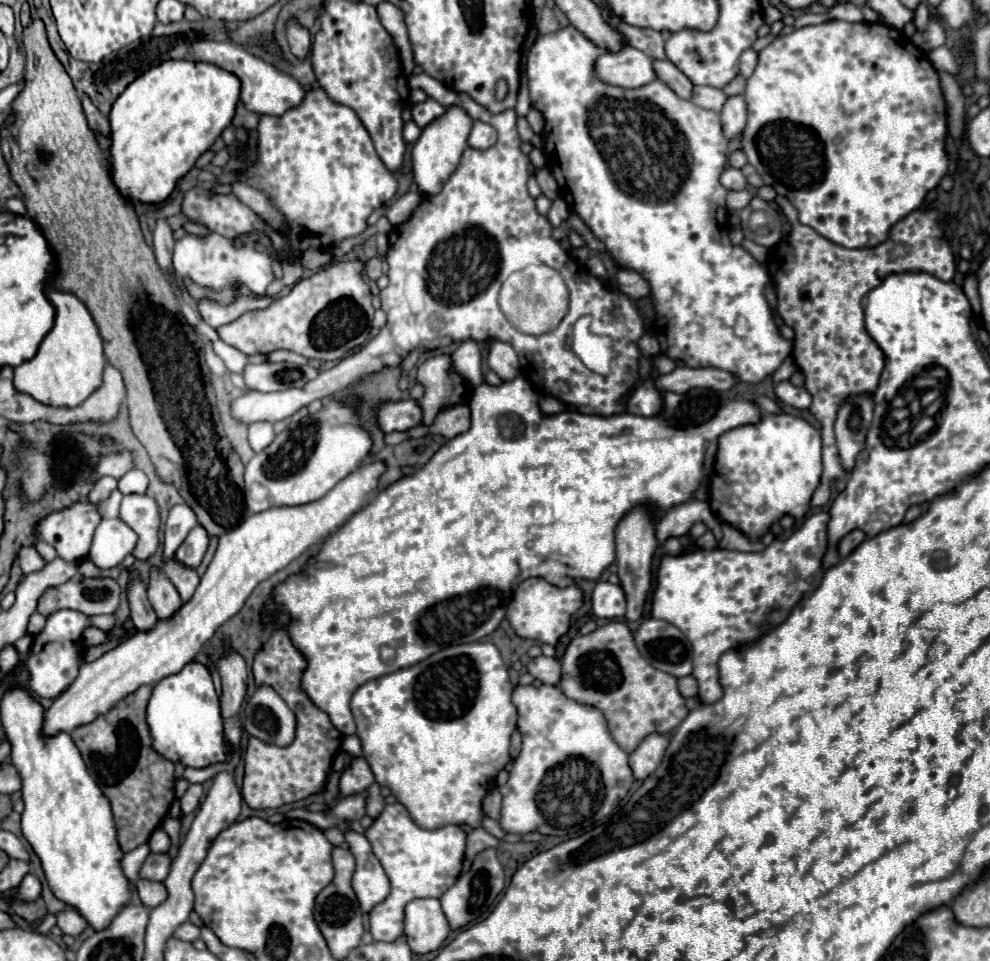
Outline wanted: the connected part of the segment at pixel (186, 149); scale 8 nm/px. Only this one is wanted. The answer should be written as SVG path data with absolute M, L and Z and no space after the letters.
M162 62L160 66L148 70L148 74L136 78L136 82L120 94L110 110L110 174L120 196L128 202L164 202L176 188L178 180L194 168L196 160L216 142L222 130L230 126L238 104L238 94L240 80L234 74L206 62Z

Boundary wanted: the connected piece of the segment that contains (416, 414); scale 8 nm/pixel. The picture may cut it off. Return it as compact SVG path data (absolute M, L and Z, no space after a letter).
M416 400L386 402L378 410L378 424L384 432L406 432L422 422L422 408Z

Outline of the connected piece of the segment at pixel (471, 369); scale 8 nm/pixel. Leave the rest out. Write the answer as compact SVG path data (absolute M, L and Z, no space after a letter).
M464 340L450 356L452 368L466 378L472 386L480 386L484 382L482 378L482 352L476 340Z

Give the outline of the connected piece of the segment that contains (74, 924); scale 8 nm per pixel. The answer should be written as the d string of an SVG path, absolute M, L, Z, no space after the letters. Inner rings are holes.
M64 910L58 914L58 926L68 936L78 936L88 928L86 918L76 910Z

